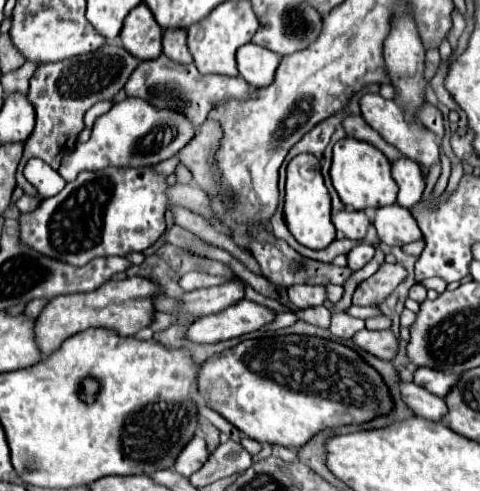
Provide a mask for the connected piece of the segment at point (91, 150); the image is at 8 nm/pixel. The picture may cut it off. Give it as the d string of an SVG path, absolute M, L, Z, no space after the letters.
M125 97L121 103L115 103L105 115L101 115L91 131L91 139L87 143L79 143L71 155L65 155L61 167L59 167L59 175L65 181L73 181L77 177L79 171L95 171L95 169L103 169L109 165L117 165L117 167L143 167L143 165L157 165L173 155L177 155L197 133L197 129L193 127L193 123L179 111L171 111L171 109L157 109L153 107L149 101L145 99L137 99L137 97Z

